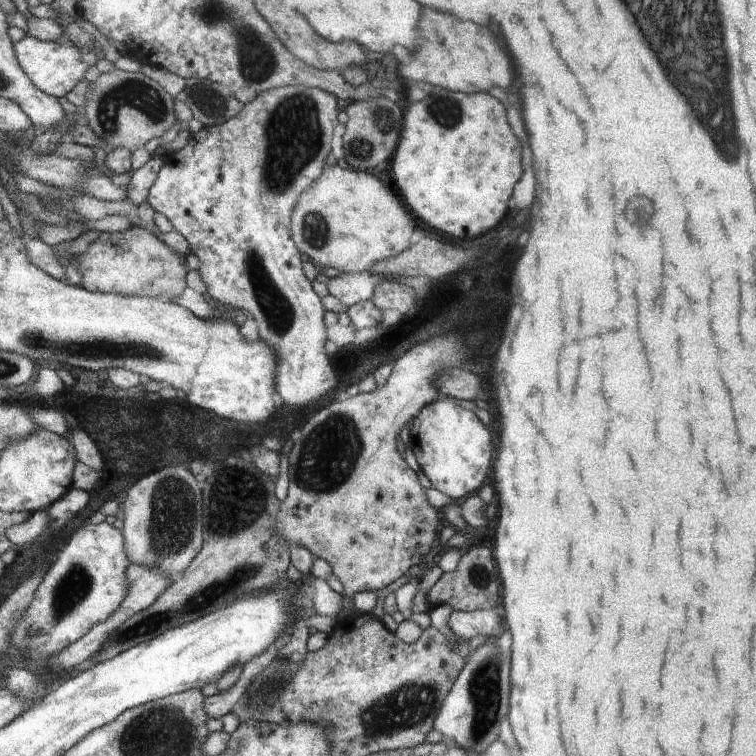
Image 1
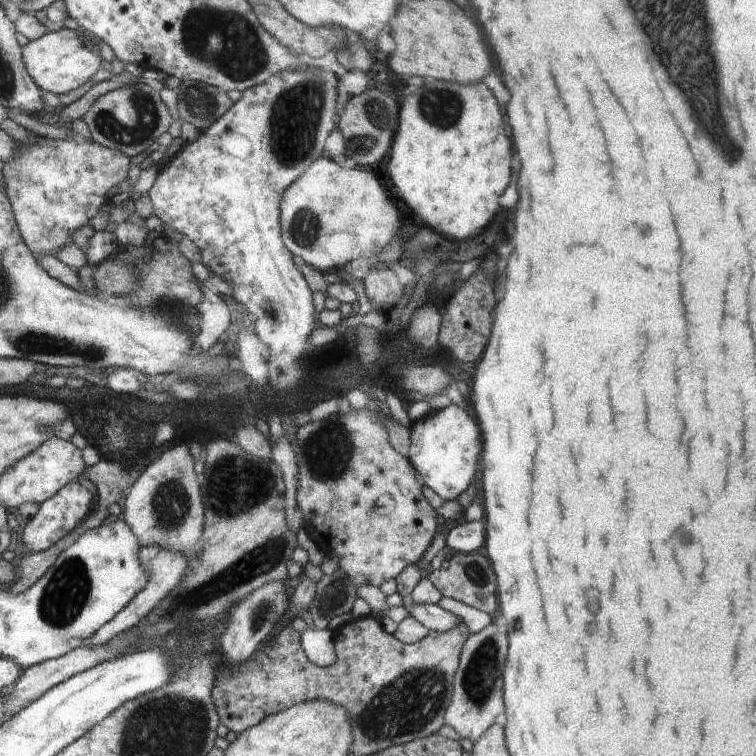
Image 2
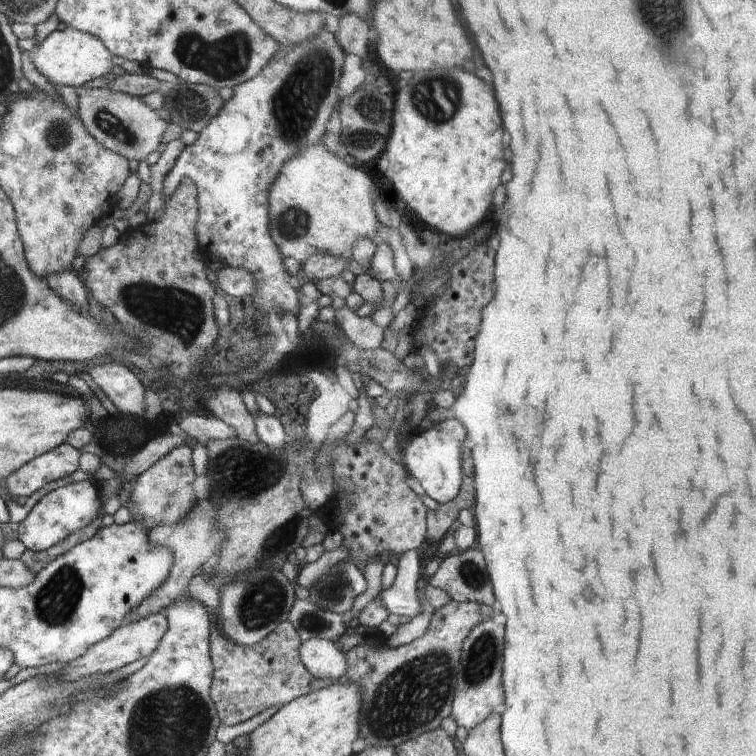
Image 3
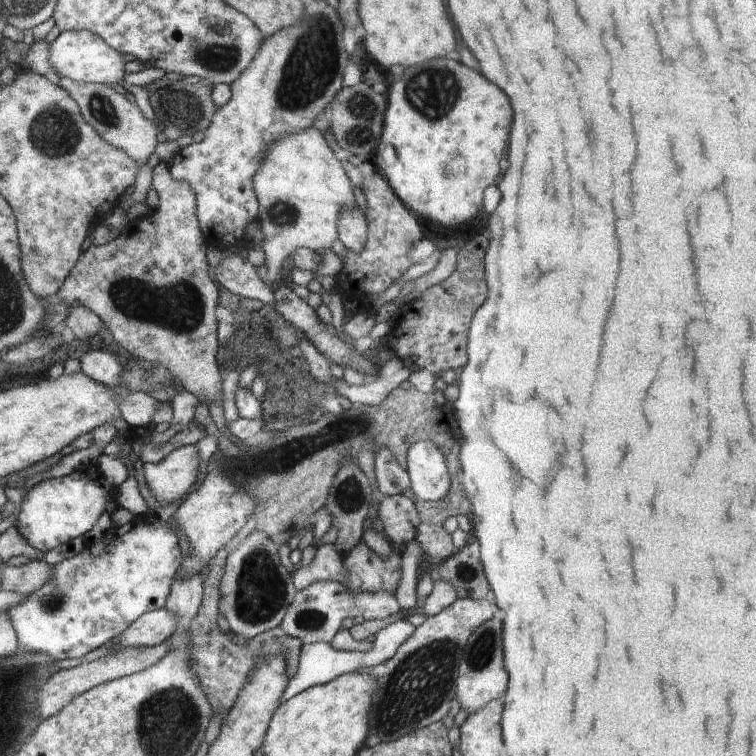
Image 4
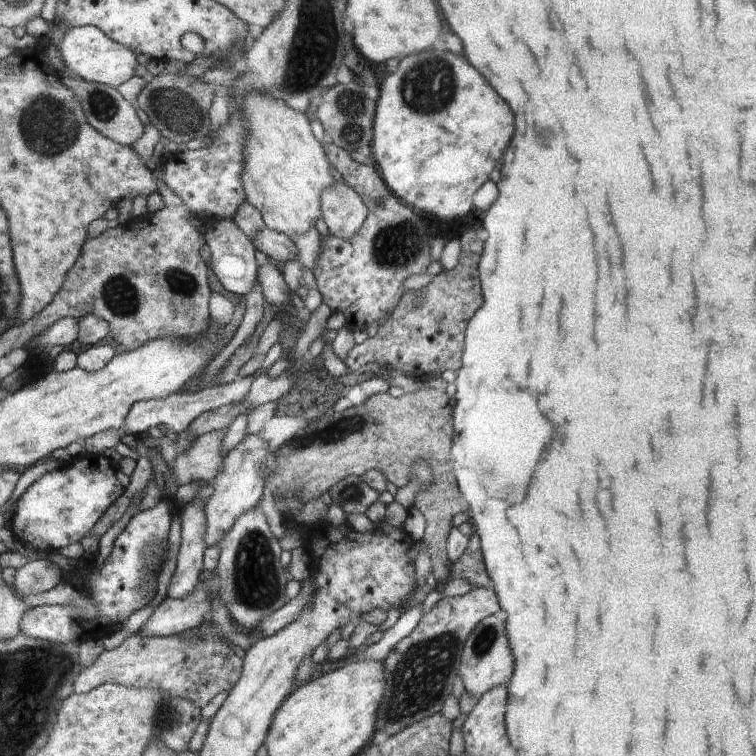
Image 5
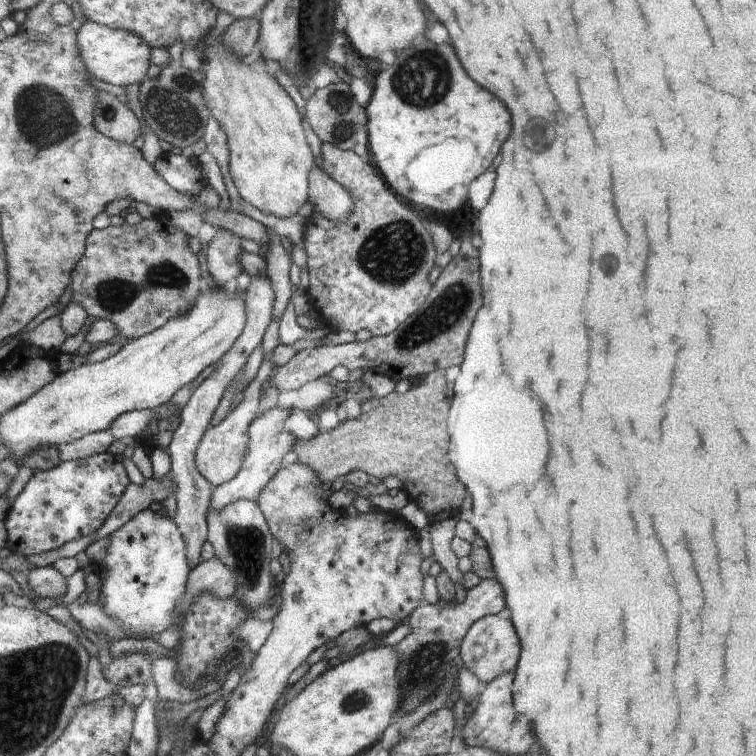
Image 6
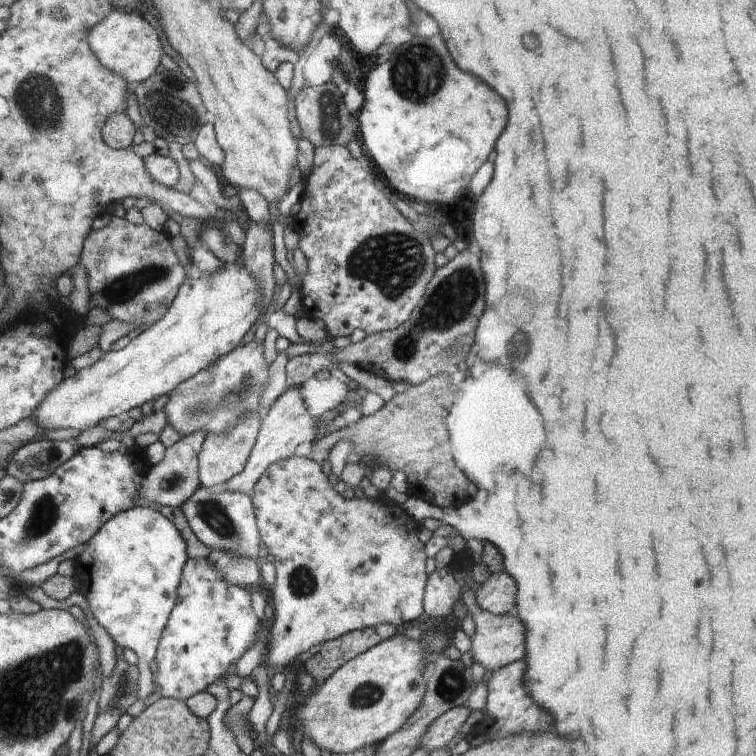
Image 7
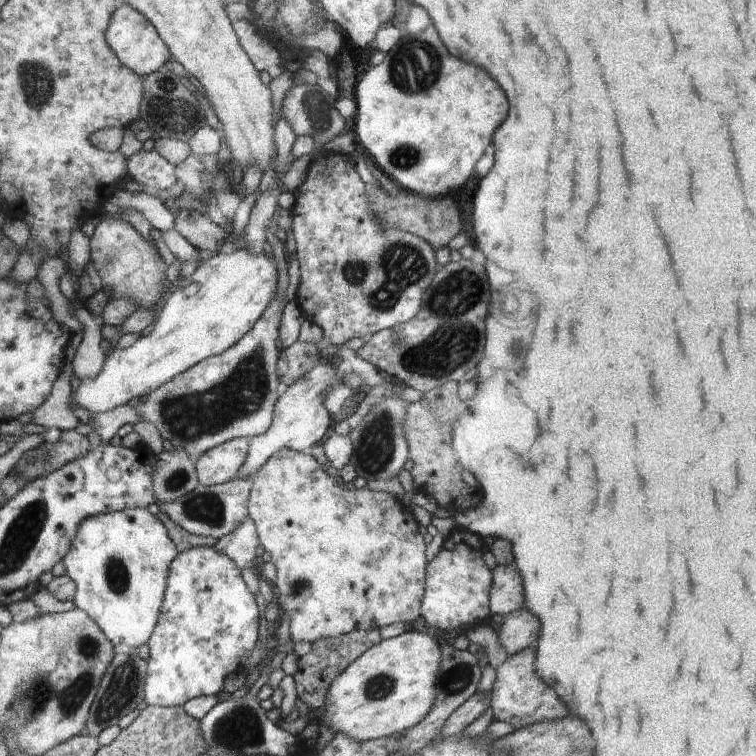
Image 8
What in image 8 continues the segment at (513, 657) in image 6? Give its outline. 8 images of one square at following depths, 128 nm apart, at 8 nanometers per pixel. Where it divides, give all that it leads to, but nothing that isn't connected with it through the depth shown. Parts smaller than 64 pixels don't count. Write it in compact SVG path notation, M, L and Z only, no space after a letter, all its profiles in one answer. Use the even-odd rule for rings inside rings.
M522 608L512 614L504 615L503 619L497 638L509 657L528 649L528 646L532 646L532 642L538 638L540 624L532 611Z

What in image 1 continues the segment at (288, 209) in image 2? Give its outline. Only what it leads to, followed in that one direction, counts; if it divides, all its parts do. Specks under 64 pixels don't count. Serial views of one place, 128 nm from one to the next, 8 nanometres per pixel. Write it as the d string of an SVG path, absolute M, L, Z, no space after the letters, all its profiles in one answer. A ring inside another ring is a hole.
M334 162L331 166L326 166L325 172L322 173L322 178L318 178L318 182L314 184L314 188L310 188L308 194L302 196L302 202L298 202L298 210L294 210L294 242L298 242L298 250L301 250L302 253L306 254L308 258L310 258L309 261L319 269L329 267L336 268L336 270L340 270L341 273L348 274L373 270L376 262L382 262L388 260L390 257L397 257L398 254L404 253L410 246L410 236L412 236L412 232L414 232L414 226L416 226L416 224L414 224L414 220L408 216L406 208L400 204L400 200L398 200L398 198L396 198L380 180L378 180L378 178L374 180L374 176L368 171L360 172L360 174L356 176L354 169L338 168L338 165Z

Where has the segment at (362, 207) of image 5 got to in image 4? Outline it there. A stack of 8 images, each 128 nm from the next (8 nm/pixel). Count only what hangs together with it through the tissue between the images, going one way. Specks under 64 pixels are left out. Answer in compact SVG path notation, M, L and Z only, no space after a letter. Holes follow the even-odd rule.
M358 204L352 210L342 210L340 222L340 237L338 240L347 250L362 252L366 244L367 218Z

